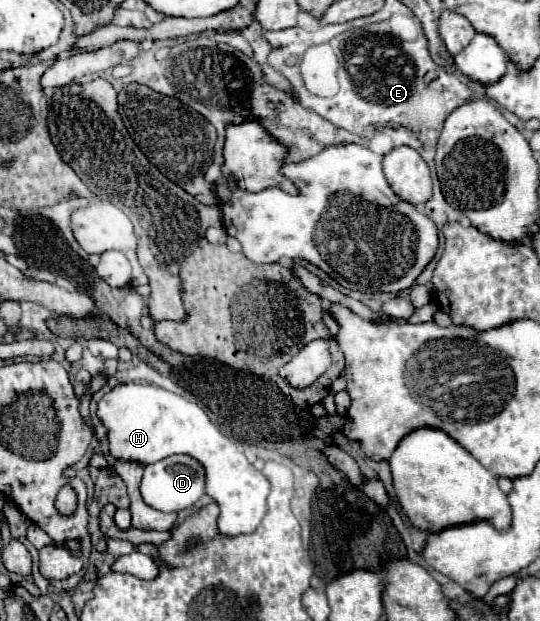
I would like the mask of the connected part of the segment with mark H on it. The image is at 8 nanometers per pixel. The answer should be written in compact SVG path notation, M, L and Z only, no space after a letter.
M121 383L113 387L99 401L97 415L109 429L111 455L117 459L133 459L139 461L141 465L155 463L175 453L183 453L197 459L205 469L205 493L219 505L217 525L223 535L239 535L239 533L251 535L257 531L261 519L267 513L267 497L271 493L271 483L263 475L263 469L257 471L247 461L244 448L248 446L256 448L257 457L261 457L265 463L267 461L281 463L289 467L293 473L295 461L286 455L281 455L279 445L281 443L304 445L297 442L298 439L263 443L263 445L237 441L233 437L223 435L197 403L191 403L177 393L147 383Z

